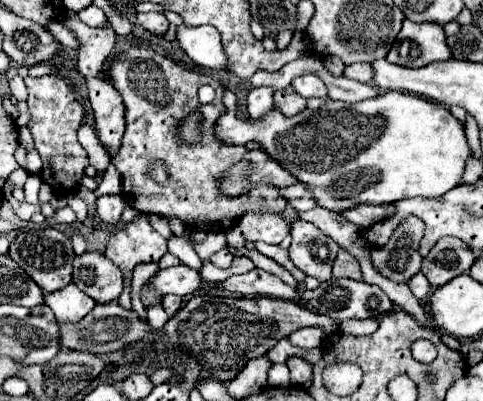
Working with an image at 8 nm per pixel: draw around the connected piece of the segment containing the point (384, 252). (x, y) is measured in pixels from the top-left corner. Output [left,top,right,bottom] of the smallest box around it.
[372,216,424,282]

